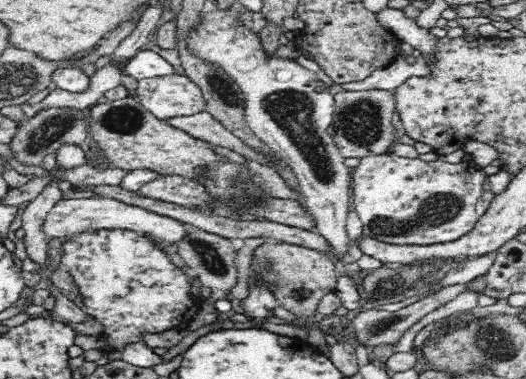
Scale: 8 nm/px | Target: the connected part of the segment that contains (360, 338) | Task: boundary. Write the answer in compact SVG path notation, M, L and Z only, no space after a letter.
M485 276L476 277L474 280L464 284L457 284L452 286L442 286L438 292L429 294L428 296L420 299L419 301L412 303L406 307L400 308L397 311L375 310L371 308L363 312L359 312L356 317L351 320L349 327L349 333L356 344L381 345L383 343L389 343L396 345L401 336L409 327L415 325L419 319L421 319L427 313L439 309L442 305L445 305L448 301L451 301L454 297L457 297L459 293L467 291L467 289L474 289L475 291L481 291L483 293L485 289Z

